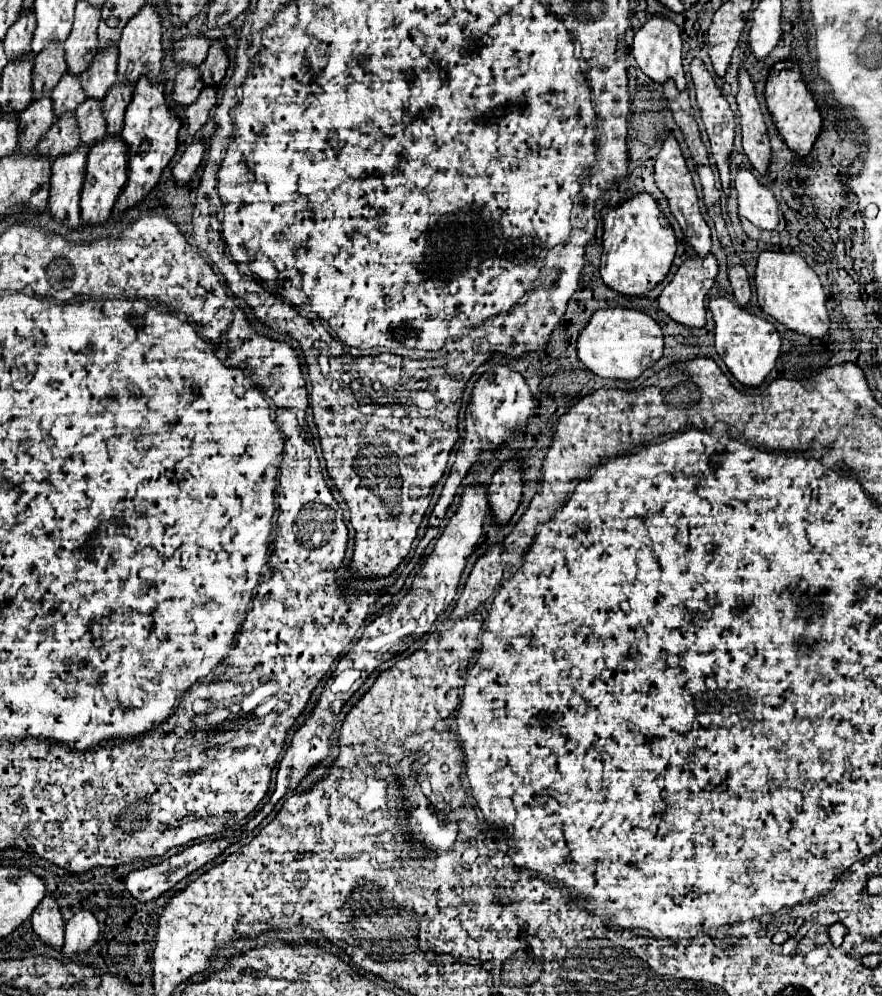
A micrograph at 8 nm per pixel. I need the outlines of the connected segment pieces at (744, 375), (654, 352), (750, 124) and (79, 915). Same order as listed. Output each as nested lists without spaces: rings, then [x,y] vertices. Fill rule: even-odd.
[[[713,297],[709,301],[709,311],[715,321],[715,349],[725,361],[727,369],[745,387],[763,385],[765,377],[771,373],[779,357],[781,339],[775,327],[769,321],[747,313],[743,307],[739,307],[727,297]]]
[[[599,309],[577,339],[577,355],[583,365],[605,379],[635,381],[647,367],[663,357],[661,327],[643,311],[633,309]]]
[[[747,71],[739,73],[739,93],[737,105],[741,111],[741,129],[743,129],[743,151],[749,157],[751,165],[765,175],[771,163],[771,143],[767,135],[767,125],[755,97],[755,87]]]
[[[77,911],[69,921],[65,929],[65,945],[63,955],[75,957],[81,951],[89,951],[99,937],[99,925],[91,911]]]

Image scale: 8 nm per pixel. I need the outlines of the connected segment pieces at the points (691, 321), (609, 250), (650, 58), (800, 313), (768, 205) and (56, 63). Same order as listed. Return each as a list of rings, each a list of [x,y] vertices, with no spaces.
[[[707,255],[707,259],[687,259],[675,273],[673,281],[663,289],[659,297],[659,307],[679,325],[685,327],[703,327],[705,325],[705,297],[709,289],[715,283],[717,277],[717,261],[713,255]]]
[[[635,195],[631,201],[601,211],[603,219],[603,255],[601,279],[603,283],[627,297],[643,297],[655,289],[669,273],[675,257],[675,235],[665,215],[661,215],[657,201],[647,195]]]
[[[653,17],[649,19],[637,33],[633,39],[633,49],[631,49],[639,69],[653,79],[655,83],[665,83],[667,79],[673,79],[679,91],[685,91],[685,73],[683,73],[683,65],[681,65],[681,33],[679,27],[669,21],[669,19],[661,19],[661,17]]]
[[[763,251],[755,269],[755,285],[761,309],[775,321],[783,323],[787,329],[813,339],[819,339],[829,331],[831,321],[825,307],[827,295],[823,291],[823,285],[815,271],[797,253]]]
[[[741,169],[735,179],[739,215],[751,221],[755,227],[775,231],[779,225],[779,205],[773,193],[763,187],[751,171]]]
[[[47,45],[43,53],[35,55],[33,67],[33,99],[43,99],[51,95],[51,89],[61,81],[65,75],[67,63],[63,57],[61,45]]]

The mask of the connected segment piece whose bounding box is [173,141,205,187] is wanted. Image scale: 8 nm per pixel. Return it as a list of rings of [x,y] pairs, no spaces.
[[[195,141],[193,145],[187,147],[187,151],[181,155],[181,159],[175,163],[173,167],[173,179],[179,187],[185,187],[193,181],[193,175],[195,171],[199,169],[201,161],[203,161],[203,155],[205,155],[205,145],[203,141]]]

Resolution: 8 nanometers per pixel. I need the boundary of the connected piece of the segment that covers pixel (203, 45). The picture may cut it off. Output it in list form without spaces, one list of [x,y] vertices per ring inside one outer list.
[[[185,37],[173,45],[173,61],[199,67],[203,59],[207,57],[209,51],[209,41],[205,37]]]

